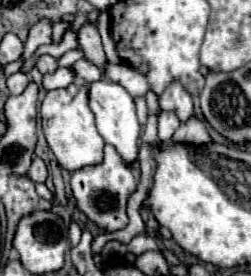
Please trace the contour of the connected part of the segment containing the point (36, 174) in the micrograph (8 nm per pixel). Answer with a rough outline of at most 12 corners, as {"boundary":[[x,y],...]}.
{"boundary":[[33,159],[29,177],[35,183],[45,183],[47,167],[43,159]]}

